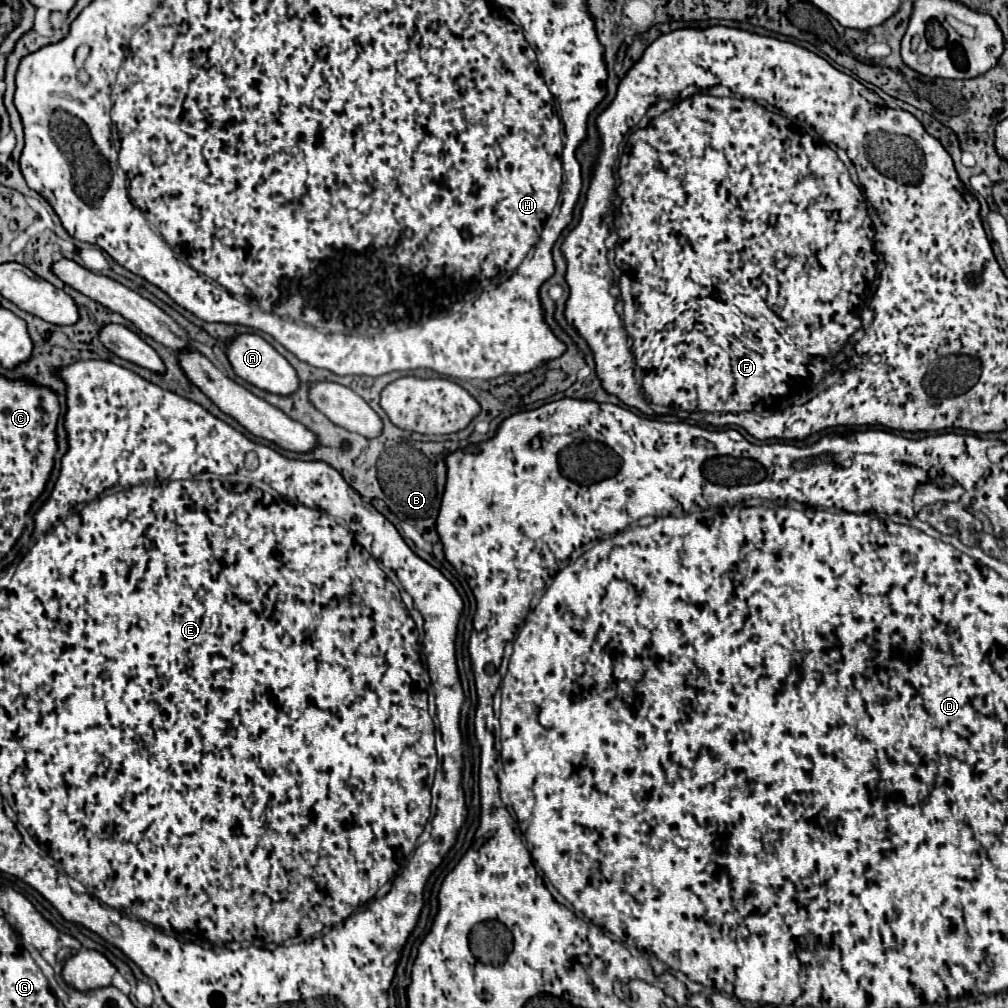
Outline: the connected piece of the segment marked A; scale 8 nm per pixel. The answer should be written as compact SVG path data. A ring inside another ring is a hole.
M238 334L224 344L224 350L226 350L226 356L232 364L234 374L238 374L242 380L254 384L256 388L266 390L266 392L274 392L274 394L282 394L282 396L288 396L298 388L296 370L262 336L258 336L258 334Z

